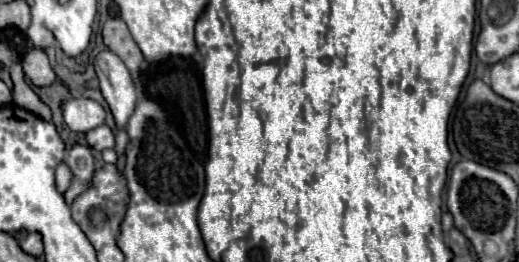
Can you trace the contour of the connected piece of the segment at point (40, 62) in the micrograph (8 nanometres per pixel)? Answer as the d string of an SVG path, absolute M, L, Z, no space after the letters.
M34 48L24 56L24 74L38 88L46 88L56 80L56 74L48 62L48 56L40 48Z

